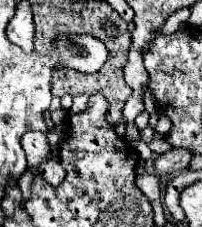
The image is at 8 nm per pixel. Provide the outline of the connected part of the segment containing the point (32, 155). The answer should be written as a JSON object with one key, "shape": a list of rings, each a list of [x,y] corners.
{"shape":[[[30,130],[22,136],[22,148],[26,152],[28,166],[38,166],[50,152],[50,144],[46,140],[46,134],[38,132],[38,130]]]}

